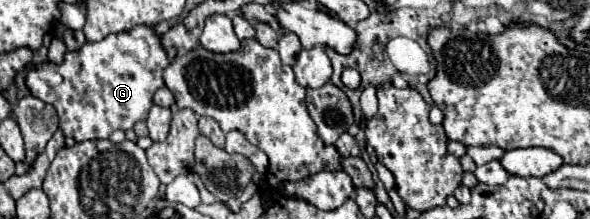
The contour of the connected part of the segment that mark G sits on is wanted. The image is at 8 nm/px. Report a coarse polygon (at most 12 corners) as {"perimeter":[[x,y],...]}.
{"perimeter":[[149,26],[27,74],[75,140],[145,120],[169,58]]}

